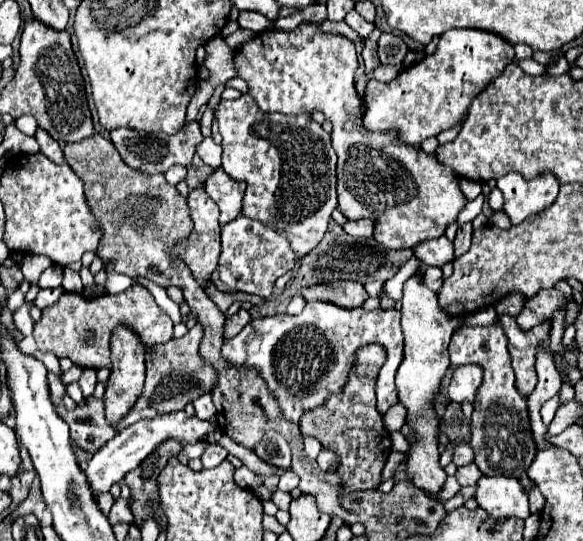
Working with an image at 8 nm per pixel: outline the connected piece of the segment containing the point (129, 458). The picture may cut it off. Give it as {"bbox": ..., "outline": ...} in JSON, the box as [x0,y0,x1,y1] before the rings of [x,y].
{"bbox":[85,410,221,496],"outline":[[[185,410],[163,414],[157,418],[139,420],[137,424],[123,428],[119,434],[115,434],[115,438],[111,438],[111,442],[107,442],[103,448],[99,448],[93,454],[93,458],[89,460],[89,466],[85,470],[87,480],[89,480],[95,496],[99,496],[101,492],[107,492],[111,488],[111,484],[119,482],[127,472],[135,470],[161,442],[177,440],[181,444],[197,444],[197,442],[205,442],[207,434],[211,434],[211,432],[221,432],[217,426],[217,420],[203,422],[197,416],[187,416]]]}

